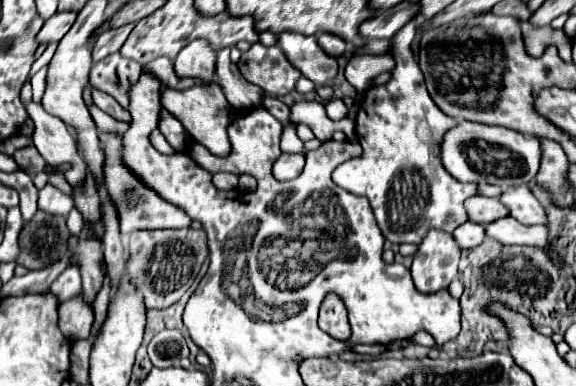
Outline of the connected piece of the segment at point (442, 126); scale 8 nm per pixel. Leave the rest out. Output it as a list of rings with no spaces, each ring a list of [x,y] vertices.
[[[411,20],[401,32],[393,36],[391,54],[395,56],[395,70],[391,72],[391,80],[385,86],[373,86],[365,92],[363,102],[359,106],[355,128],[359,144],[363,146],[363,154],[359,158],[351,158],[339,164],[333,172],[333,182],[353,194],[361,194],[369,198],[377,224],[383,236],[393,244],[421,244],[431,228],[439,228],[445,232],[453,232],[459,224],[469,220],[465,210],[465,200],[477,196],[477,184],[463,184],[455,180],[447,170],[443,170],[443,162],[439,160],[439,144],[443,134],[453,128],[457,120],[443,114],[435,102],[431,100],[419,64],[413,52],[413,38],[415,38],[415,20]]]

